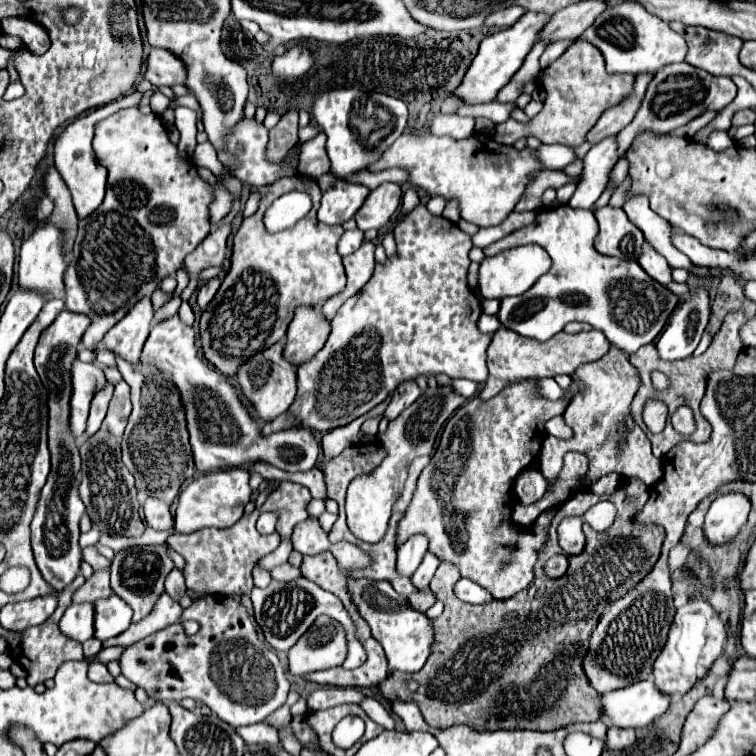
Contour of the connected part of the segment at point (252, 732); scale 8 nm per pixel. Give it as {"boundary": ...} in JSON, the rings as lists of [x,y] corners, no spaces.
{"boundary":[[[263,722],[259,724],[249,724],[249,726],[239,726],[237,734],[247,742],[247,744],[275,744],[279,746],[279,738],[277,732],[273,730],[273,726],[267,726]]]}

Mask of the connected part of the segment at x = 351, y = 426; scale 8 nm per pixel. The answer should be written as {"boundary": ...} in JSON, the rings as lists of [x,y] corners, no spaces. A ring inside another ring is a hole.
{"boundary":[[[387,398],[383,404],[379,404],[377,408],[373,408],[371,412],[357,418],[357,420],[339,427],[337,430],[327,432],[321,441],[324,460],[328,461],[335,458],[346,448],[353,446],[353,444],[359,444],[361,437],[361,425],[365,420],[376,417],[377,414],[383,414],[383,410],[387,408],[387,402],[389,402],[389,398]]]}

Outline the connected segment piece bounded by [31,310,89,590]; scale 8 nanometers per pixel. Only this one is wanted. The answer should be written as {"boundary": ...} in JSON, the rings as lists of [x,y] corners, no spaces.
{"boundary":[[[63,310],[55,322],[41,332],[39,344],[35,348],[35,368],[43,386],[49,392],[49,450],[51,450],[51,474],[47,484],[41,490],[41,500],[37,512],[31,522],[31,546],[35,554],[35,562],[55,590],[63,590],[69,586],[81,568],[81,546],[79,546],[79,520],[85,512],[83,502],[77,498],[77,482],[79,482],[79,442],[69,432],[69,400],[71,400],[71,364],[77,358],[77,344],[85,328],[89,326],[89,318],[83,314],[73,314]]]}

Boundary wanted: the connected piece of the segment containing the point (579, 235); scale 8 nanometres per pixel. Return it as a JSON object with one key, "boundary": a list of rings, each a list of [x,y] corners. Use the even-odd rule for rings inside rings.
{"boundary":[[[559,206],[559,208],[551,208],[551,210],[543,210],[539,212],[537,216],[537,222],[531,224],[531,226],[525,226],[525,228],[519,228],[515,232],[511,232],[509,236],[493,242],[491,246],[485,248],[485,254],[487,256],[495,256],[507,248],[513,248],[513,246],[521,246],[521,244],[539,244],[547,250],[547,254],[551,256],[553,264],[549,268],[549,272],[545,276],[541,276],[531,290],[527,290],[525,294],[521,296],[515,296],[515,298],[503,298],[501,300],[501,308],[499,308],[499,322],[521,334],[521,336],[527,336],[527,338],[535,338],[535,340],[549,340],[551,336],[555,336],[557,332],[563,330],[563,326],[567,322],[587,322],[591,324],[595,330],[601,330],[607,340],[611,342],[611,346],[617,346],[621,352],[625,354],[633,354],[635,350],[639,350],[643,344],[651,344],[659,334],[661,330],[665,328],[671,312],[675,310],[675,306],[679,304],[679,298],[667,288],[667,284],[671,282],[671,272],[673,268],[669,266],[669,262],[657,254],[657,250],[653,250],[653,246],[649,246],[649,242],[645,242],[643,246],[643,254],[637,262],[623,262],[619,258],[611,258],[611,256],[603,256],[599,254],[595,248],[593,248],[593,238],[598,233],[598,222],[593,216],[591,210],[575,210],[571,206]],[[619,284],[619,316],[613,316],[613,308],[615,308],[615,300],[611,298],[611,290]]]}

